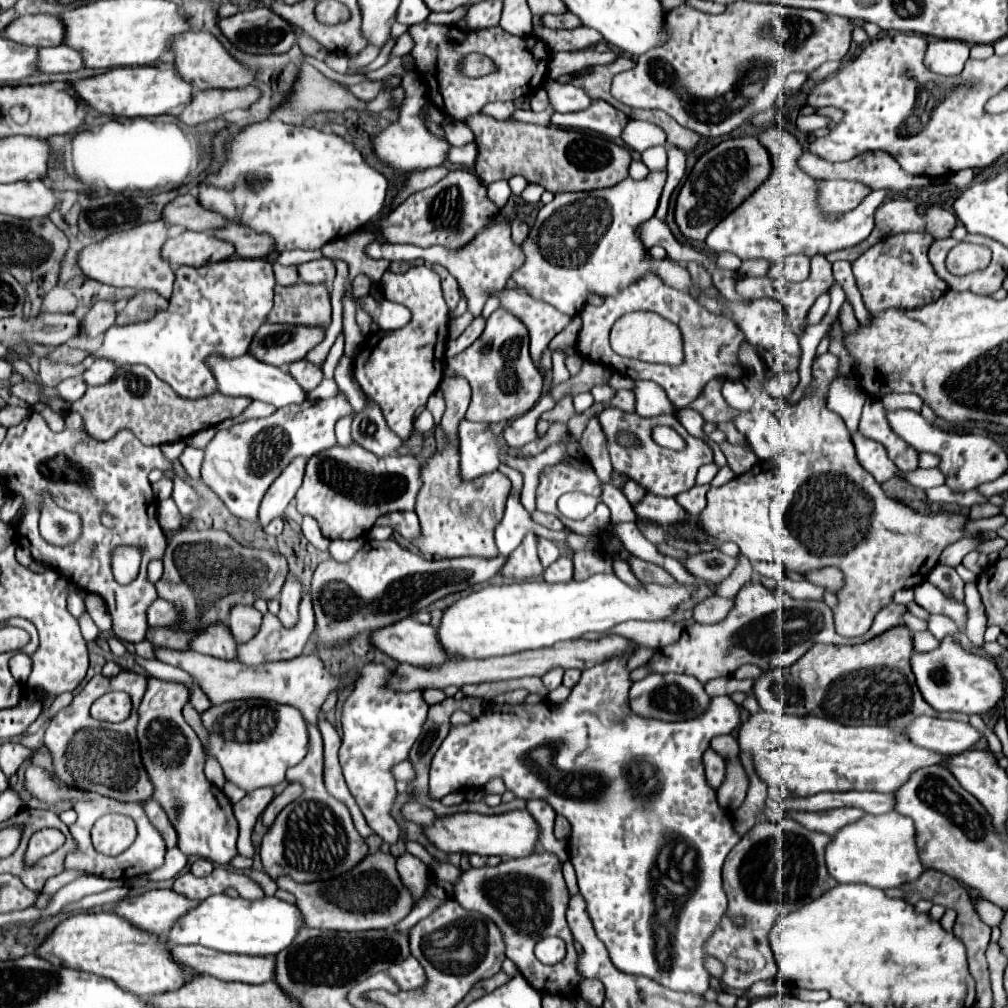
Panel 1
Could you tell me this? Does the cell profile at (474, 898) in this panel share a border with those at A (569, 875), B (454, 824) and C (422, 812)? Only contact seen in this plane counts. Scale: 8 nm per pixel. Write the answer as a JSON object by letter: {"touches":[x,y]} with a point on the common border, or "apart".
{"A":{"touches":[564,879]},"B":{"touches":[521,856]},"C":"apart"}

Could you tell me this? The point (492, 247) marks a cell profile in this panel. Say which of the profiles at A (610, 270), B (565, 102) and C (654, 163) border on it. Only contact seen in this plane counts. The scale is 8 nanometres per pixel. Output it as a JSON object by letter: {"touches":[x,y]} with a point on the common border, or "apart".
{"A":{"touches":[523,253]},"B":"apart","C":"apart"}

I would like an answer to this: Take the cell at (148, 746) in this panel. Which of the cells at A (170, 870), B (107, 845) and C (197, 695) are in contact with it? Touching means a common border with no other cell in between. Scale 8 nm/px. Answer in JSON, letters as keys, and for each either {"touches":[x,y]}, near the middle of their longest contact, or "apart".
{"A":{"touches":[182,850]},"B":"apart","C":{"touches":[189,693]}}

